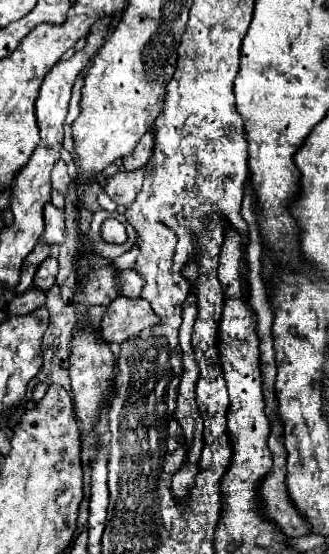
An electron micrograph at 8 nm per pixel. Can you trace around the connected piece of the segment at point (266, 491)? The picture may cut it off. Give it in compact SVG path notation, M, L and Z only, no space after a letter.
M271 422L269 448L273 452L273 472L263 480L263 486L261 486L265 512L277 526L281 526L281 530L287 536L291 536L291 538L309 536L309 532L313 532L313 528L305 520L305 516L301 516L301 512L295 510L295 504L293 504L293 500L289 500L289 492L285 488L287 468L285 468L285 446L279 440L281 432L283 432L281 424Z

